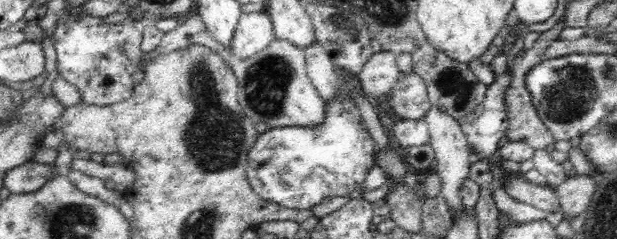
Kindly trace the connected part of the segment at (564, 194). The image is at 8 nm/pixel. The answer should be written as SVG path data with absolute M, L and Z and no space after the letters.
M578 174L574 177L567 177L564 183L553 187L566 221L570 222L574 217L578 217L583 212L586 213L596 188L591 176Z

